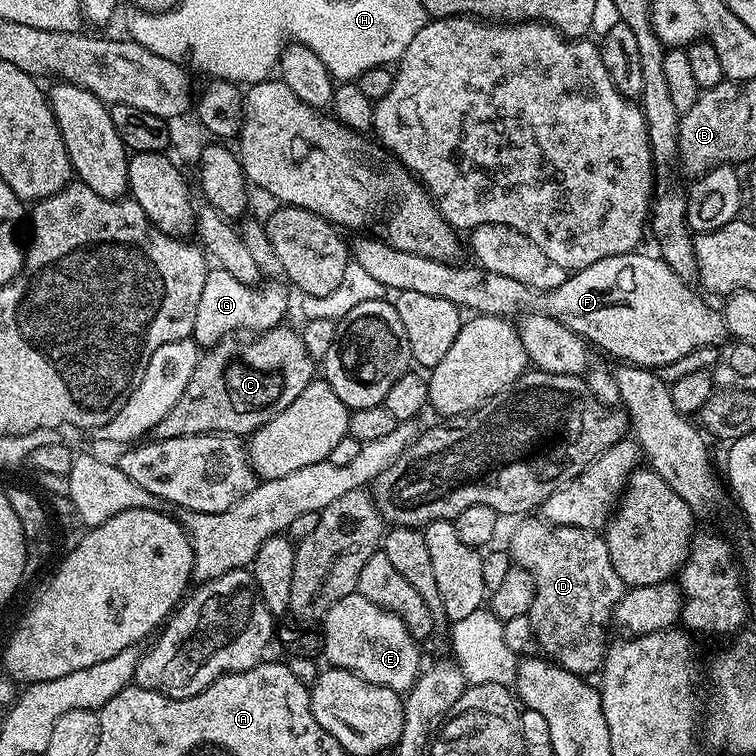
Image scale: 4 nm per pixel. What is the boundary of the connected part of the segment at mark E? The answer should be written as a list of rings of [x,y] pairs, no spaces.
[[[358,591],[338,598],[334,606],[322,618],[324,637],[323,659],[333,668],[345,668],[358,672],[375,684],[386,686],[401,694],[407,693],[422,671],[420,664],[421,645],[410,634],[410,630],[390,610],[374,606],[374,602],[362,598]]]

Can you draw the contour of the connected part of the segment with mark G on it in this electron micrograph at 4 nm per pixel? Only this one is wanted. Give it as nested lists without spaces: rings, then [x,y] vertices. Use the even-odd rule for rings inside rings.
[[[209,267],[206,286],[202,286],[202,298],[198,298],[198,311],[194,314],[191,339],[195,340],[201,349],[207,350],[213,348],[219,340],[224,340],[233,334],[269,332],[283,321],[280,319],[288,308],[289,289],[281,284],[264,282],[253,287],[251,284],[238,282],[234,274],[230,274],[222,267]]]

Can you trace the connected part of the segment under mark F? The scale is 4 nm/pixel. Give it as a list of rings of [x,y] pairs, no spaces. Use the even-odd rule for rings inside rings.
[[[362,238],[355,242],[353,241],[351,247],[351,255],[353,261],[362,267],[362,270],[365,270],[373,278],[377,279],[378,282],[381,282],[386,290],[392,292],[405,292],[406,290],[419,291],[421,294],[433,295],[435,297],[446,298],[447,301],[454,302],[456,305],[460,306],[463,309],[478,313],[479,315],[487,316],[503,316],[505,318],[510,318],[513,316],[518,316],[521,314],[532,315],[534,313],[540,313],[546,317],[552,317],[556,321],[560,322],[562,325],[565,325],[568,329],[574,330],[575,333],[578,333],[579,336],[583,337],[587,343],[590,343],[593,347],[594,345],[598,346],[600,349],[608,352],[610,355],[620,358],[622,362],[635,364],[636,367],[645,367],[649,370],[659,370],[666,365],[669,365],[670,362],[676,362],[685,354],[690,354],[691,350],[696,348],[709,348],[709,347],[721,347],[723,341],[727,341],[728,328],[725,326],[725,320],[723,313],[716,307],[712,308],[708,303],[704,302],[698,295],[694,294],[690,287],[691,285],[687,284],[687,281],[681,279],[680,276],[674,274],[674,270],[670,269],[670,266],[665,263],[659,255],[652,254],[642,254],[643,251],[637,250],[635,252],[627,252],[622,255],[611,255],[610,258],[602,258],[599,262],[594,262],[593,265],[577,269],[573,271],[563,282],[562,286],[558,286],[554,291],[540,291],[538,292],[536,288],[528,287],[522,282],[517,282],[512,278],[506,278],[504,275],[494,274],[493,272],[487,272],[479,266],[470,264],[468,268],[456,268],[457,265],[448,263],[447,261],[436,260],[432,258],[426,258],[424,255],[410,254],[408,251],[400,251],[397,248],[392,248],[388,245],[387,241],[377,238],[374,240],[372,238]]]

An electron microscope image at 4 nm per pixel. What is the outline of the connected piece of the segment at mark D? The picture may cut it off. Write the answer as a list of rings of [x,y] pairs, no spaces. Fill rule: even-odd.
[[[524,518],[519,521],[520,525],[512,532],[512,537],[506,545],[507,551],[510,553],[515,567],[525,568],[526,571],[534,578],[534,602],[530,602],[530,610],[528,611],[528,621],[532,627],[532,635],[537,645],[541,644],[543,655],[551,660],[553,664],[559,664],[561,668],[570,670],[575,676],[591,677],[593,674],[599,673],[604,666],[604,657],[606,655],[606,643],[604,644],[604,623],[609,623],[612,620],[612,611],[616,608],[616,603],[620,597],[624,595],[626,586],[622,582],[622,578],[618,578],[618,573],[615,572],[614,566],[610,562],[610,554],[606,550],[606,542],[603,535],[597,534],[595,531],[586,528],[575,528],[574,526],[556,526],[545,522],[543,519],[535,518],[536,520],[528,520],[532,518]]]

